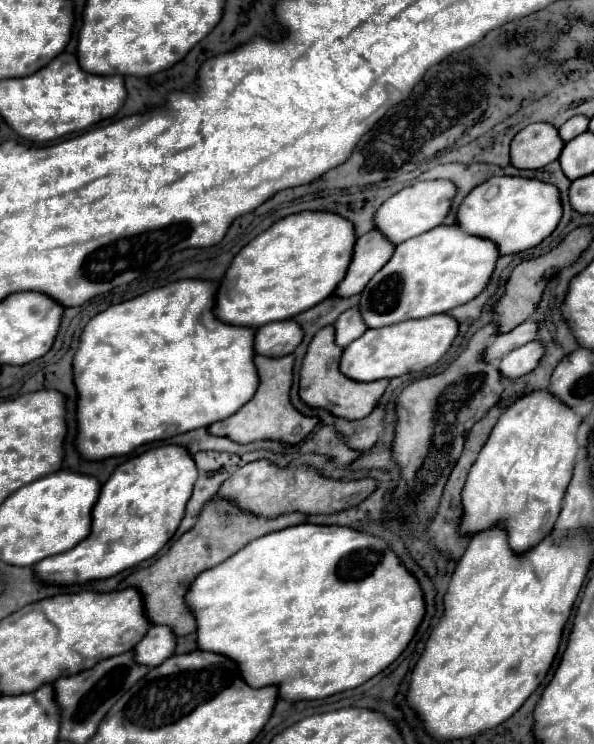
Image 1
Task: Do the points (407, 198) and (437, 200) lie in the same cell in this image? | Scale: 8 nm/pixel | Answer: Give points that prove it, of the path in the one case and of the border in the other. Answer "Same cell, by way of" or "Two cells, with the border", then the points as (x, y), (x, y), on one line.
Same cell, by way of (422, 198)

